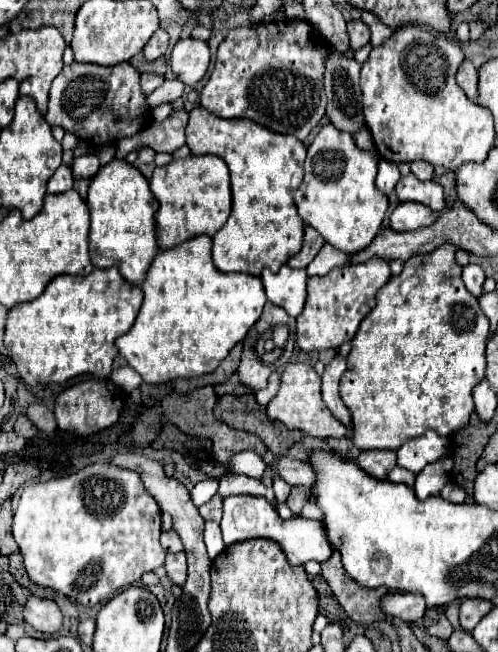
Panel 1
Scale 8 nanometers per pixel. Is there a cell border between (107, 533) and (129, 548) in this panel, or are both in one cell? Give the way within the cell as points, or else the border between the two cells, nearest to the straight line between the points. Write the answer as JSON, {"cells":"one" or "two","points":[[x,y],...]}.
{"cells":"one","points":[[125,543]]}

